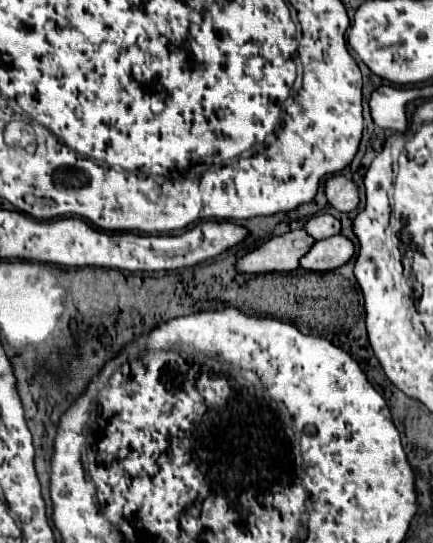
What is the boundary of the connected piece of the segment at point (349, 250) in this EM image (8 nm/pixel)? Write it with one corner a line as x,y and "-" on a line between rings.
342,234
318,240
316,246
312,246
310,254
302,258
302,268
314,270
314,272
328,272
344,266
352,256
356,248
354,242

